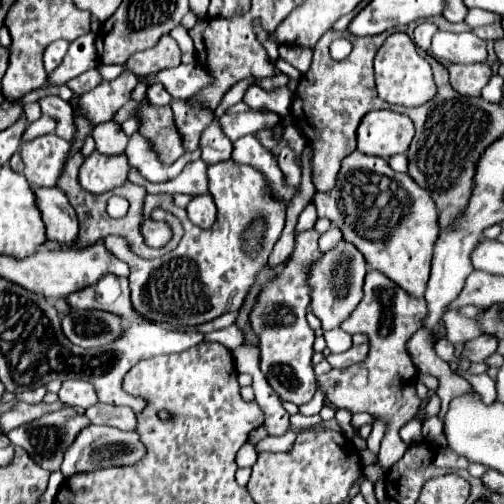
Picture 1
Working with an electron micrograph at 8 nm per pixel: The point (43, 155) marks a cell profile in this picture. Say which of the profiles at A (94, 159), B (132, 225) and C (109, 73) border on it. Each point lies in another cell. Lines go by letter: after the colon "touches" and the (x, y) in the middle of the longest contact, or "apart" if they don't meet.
A: apart
B: touches (59, 176)
C: apart

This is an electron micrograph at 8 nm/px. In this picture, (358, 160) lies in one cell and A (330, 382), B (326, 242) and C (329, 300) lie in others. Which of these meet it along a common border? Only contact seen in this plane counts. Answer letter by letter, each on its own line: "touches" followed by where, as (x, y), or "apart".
A: touches (395, 283)
B: touches (338, 230)
C: touches (358, 250)

